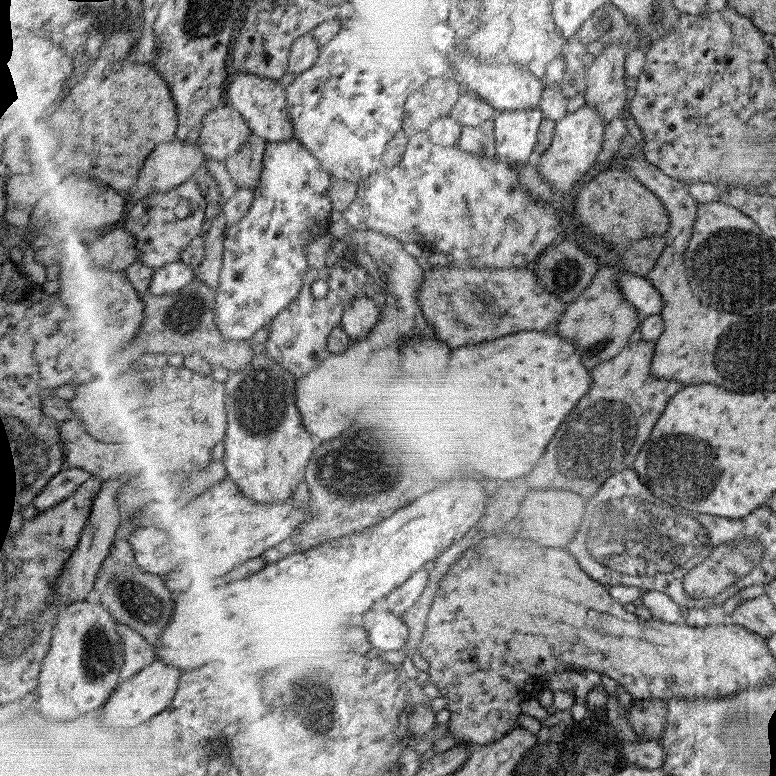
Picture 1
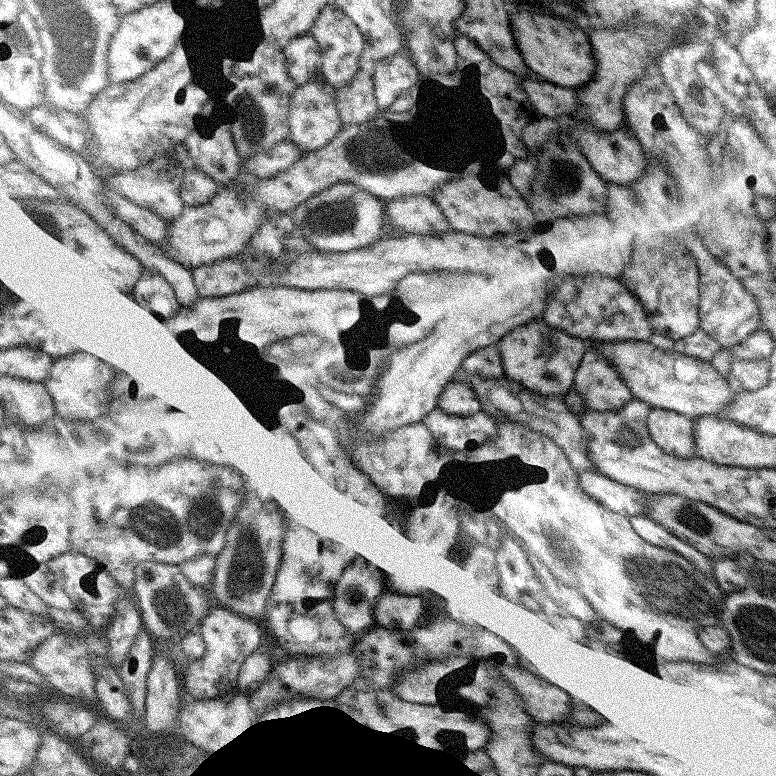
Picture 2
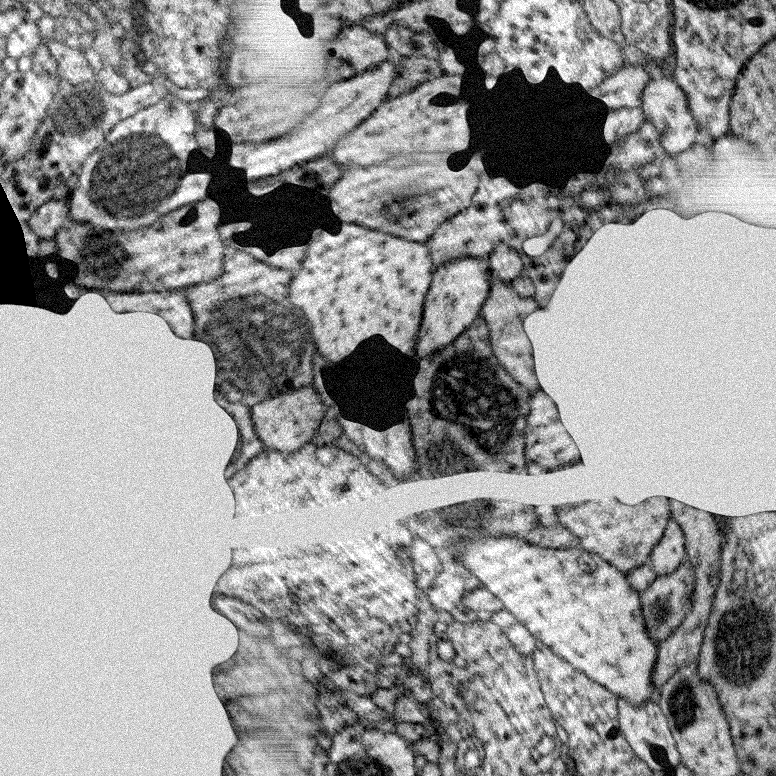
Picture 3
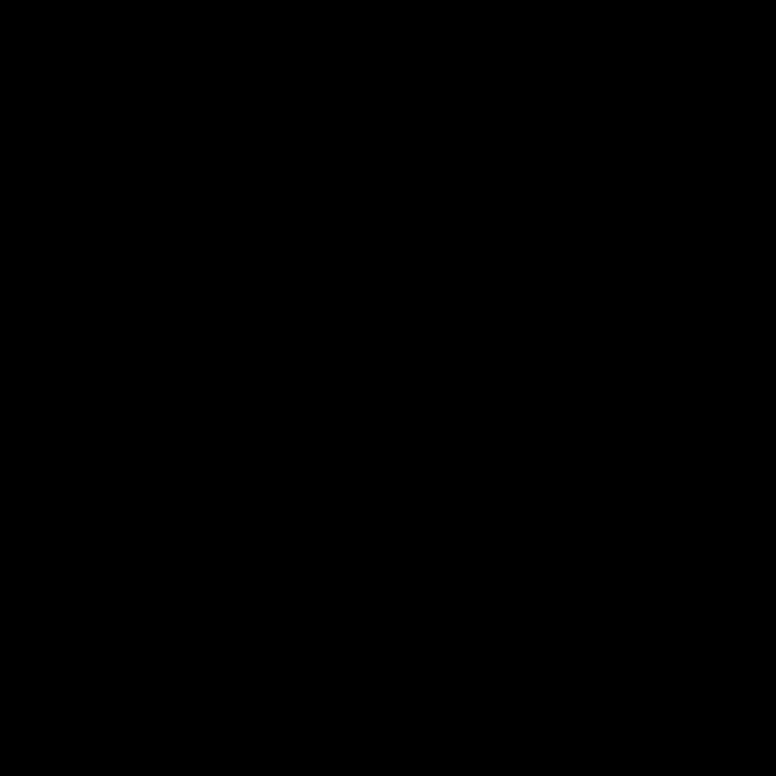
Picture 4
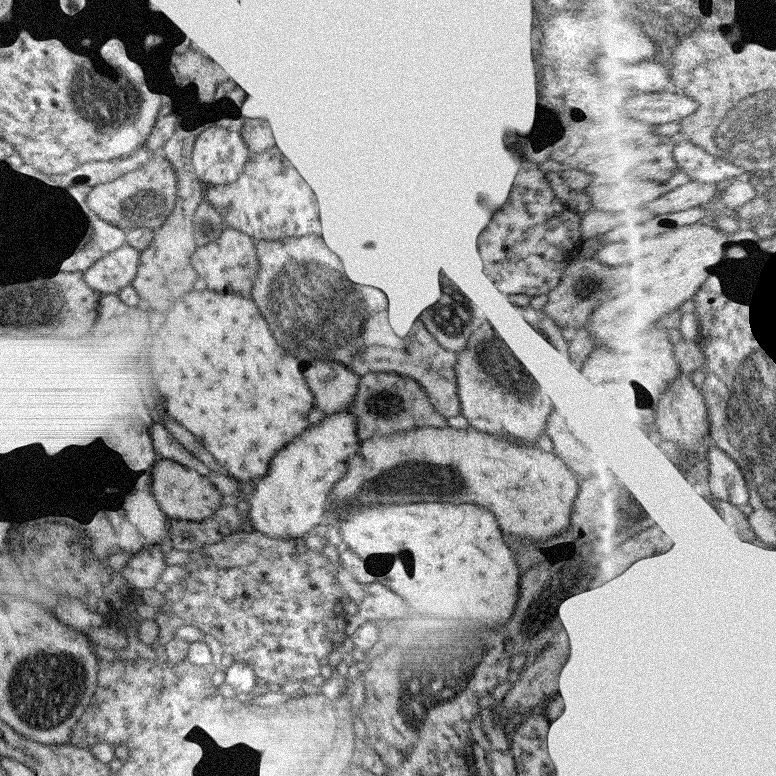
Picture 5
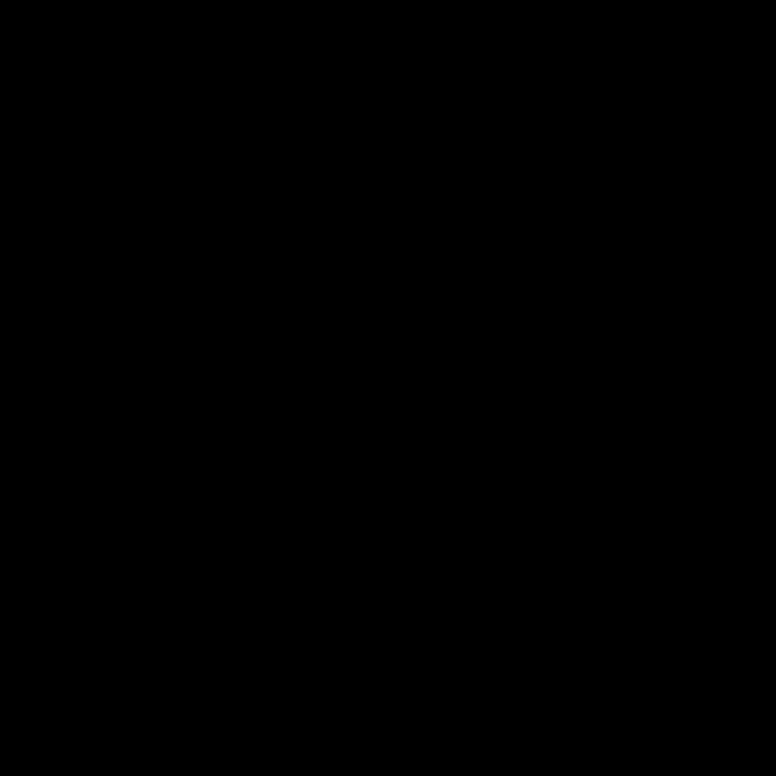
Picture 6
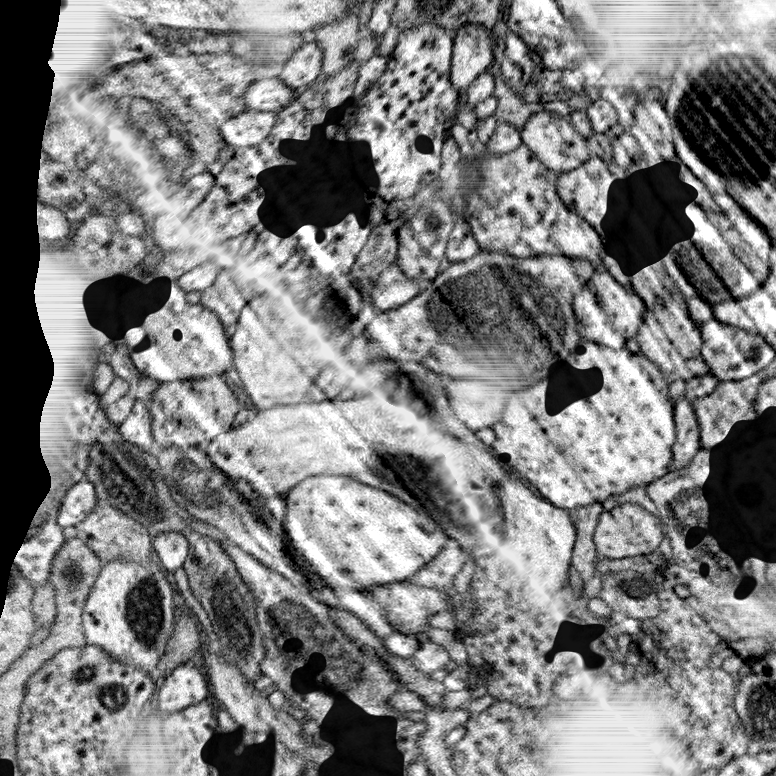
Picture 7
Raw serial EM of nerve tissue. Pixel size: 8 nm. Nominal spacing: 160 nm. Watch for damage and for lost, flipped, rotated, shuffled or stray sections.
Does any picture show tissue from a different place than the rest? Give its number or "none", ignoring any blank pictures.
2

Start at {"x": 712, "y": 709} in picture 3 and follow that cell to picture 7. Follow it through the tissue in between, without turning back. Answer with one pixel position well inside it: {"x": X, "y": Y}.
{"x": 132, "y": 611}

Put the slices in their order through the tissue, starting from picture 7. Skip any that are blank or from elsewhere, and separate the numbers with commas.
7, 5, 1, 3

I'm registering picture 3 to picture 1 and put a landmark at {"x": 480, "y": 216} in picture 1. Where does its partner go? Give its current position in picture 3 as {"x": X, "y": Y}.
{"x": 398, "y": 130}

